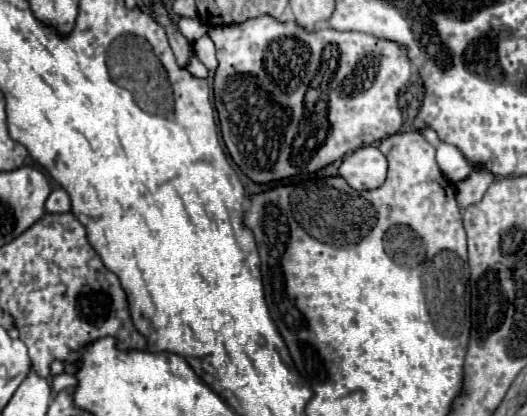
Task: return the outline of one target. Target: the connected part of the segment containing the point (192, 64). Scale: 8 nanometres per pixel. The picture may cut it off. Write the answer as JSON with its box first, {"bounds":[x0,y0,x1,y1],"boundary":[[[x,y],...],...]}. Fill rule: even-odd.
{"bounds":[188,56,208,78],"boundary":[[[196,56],[190,58],[190,62],[188,62],[188,72],[190,72],[192,76],[196,76],[196,78],[206,78],[206,76],[208,76],[206,66],[204,66]]]}

